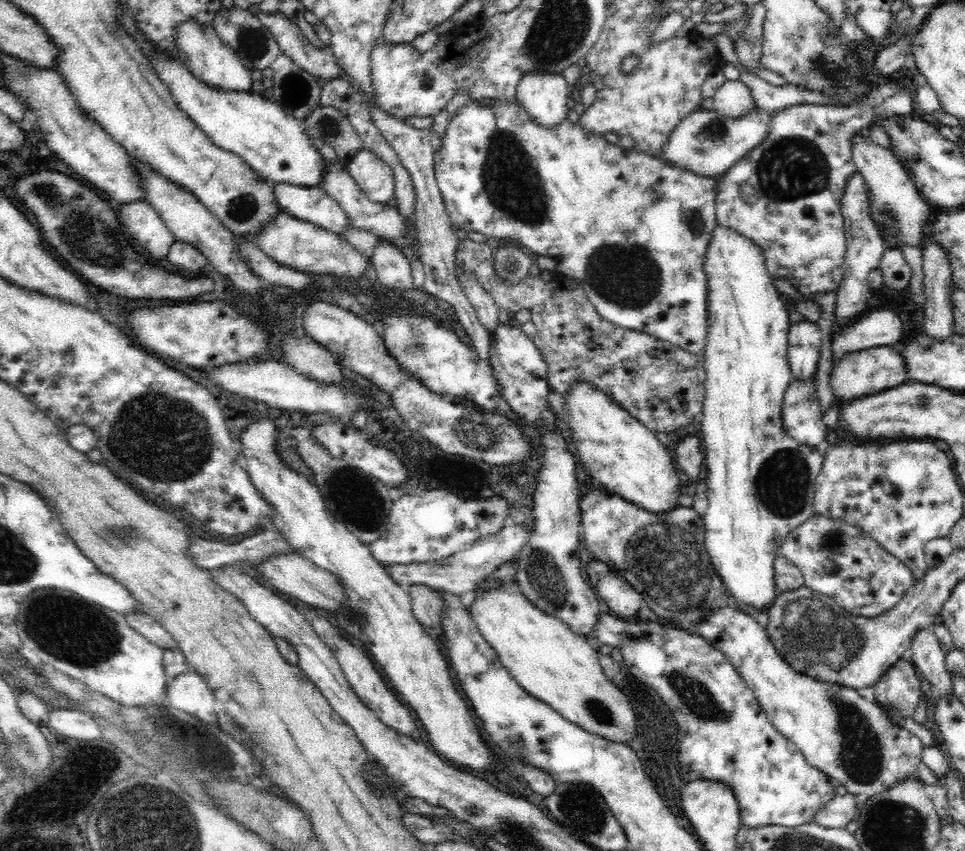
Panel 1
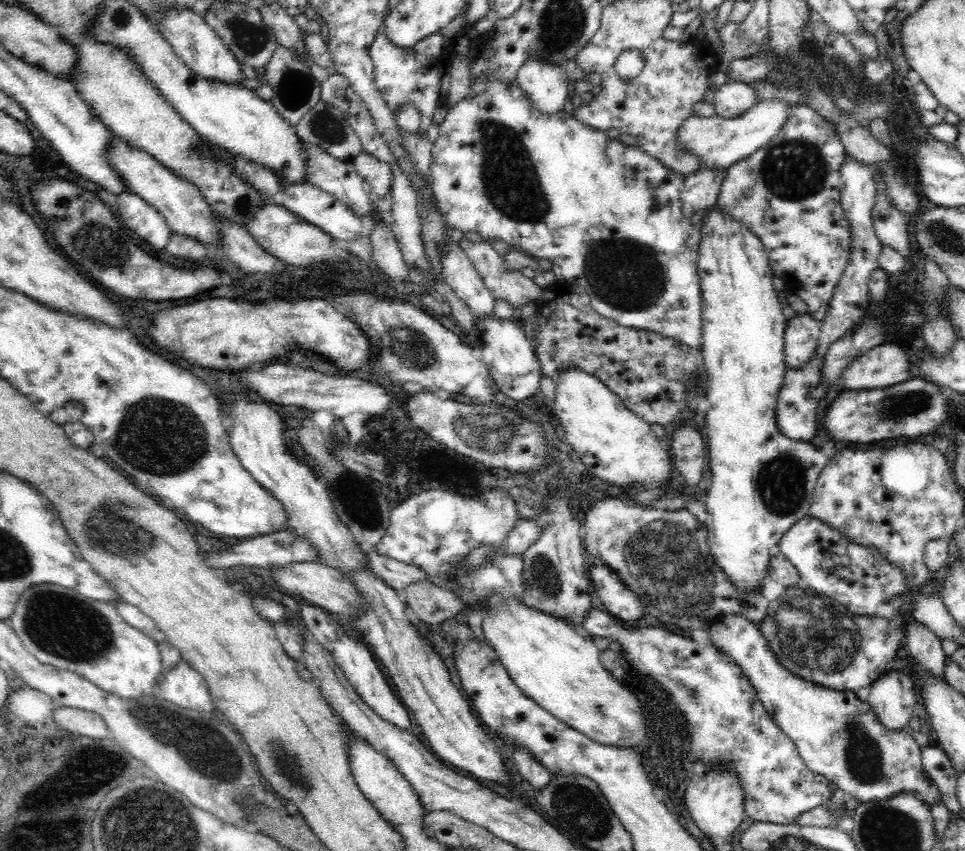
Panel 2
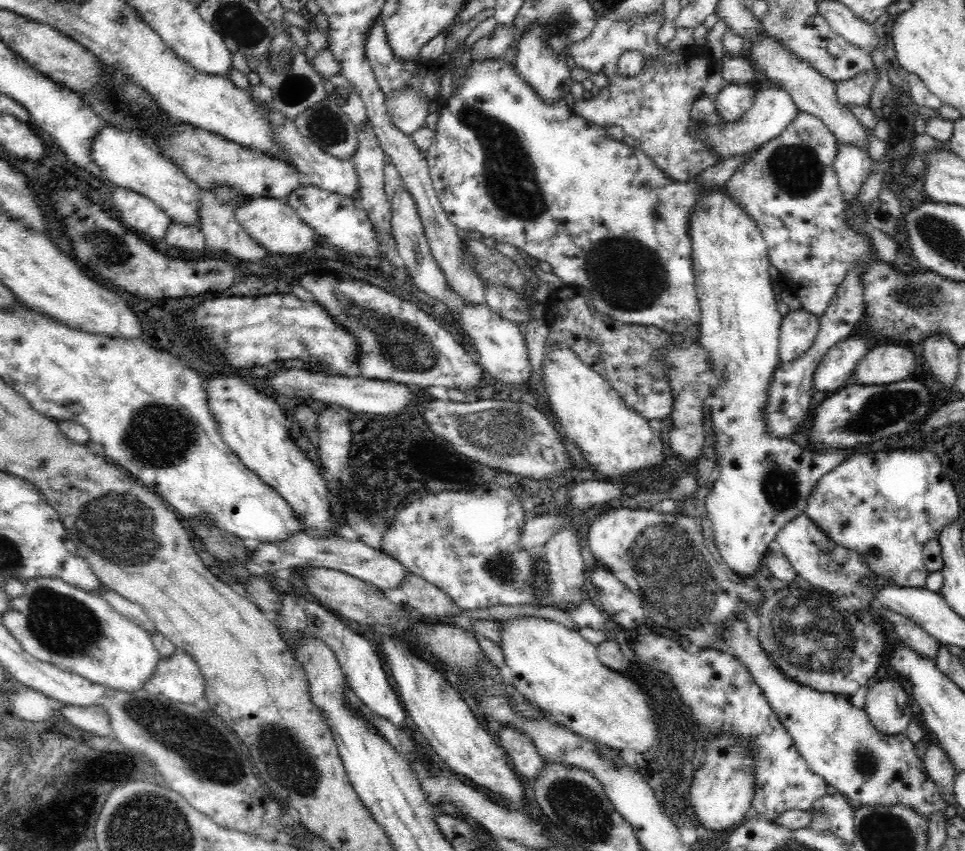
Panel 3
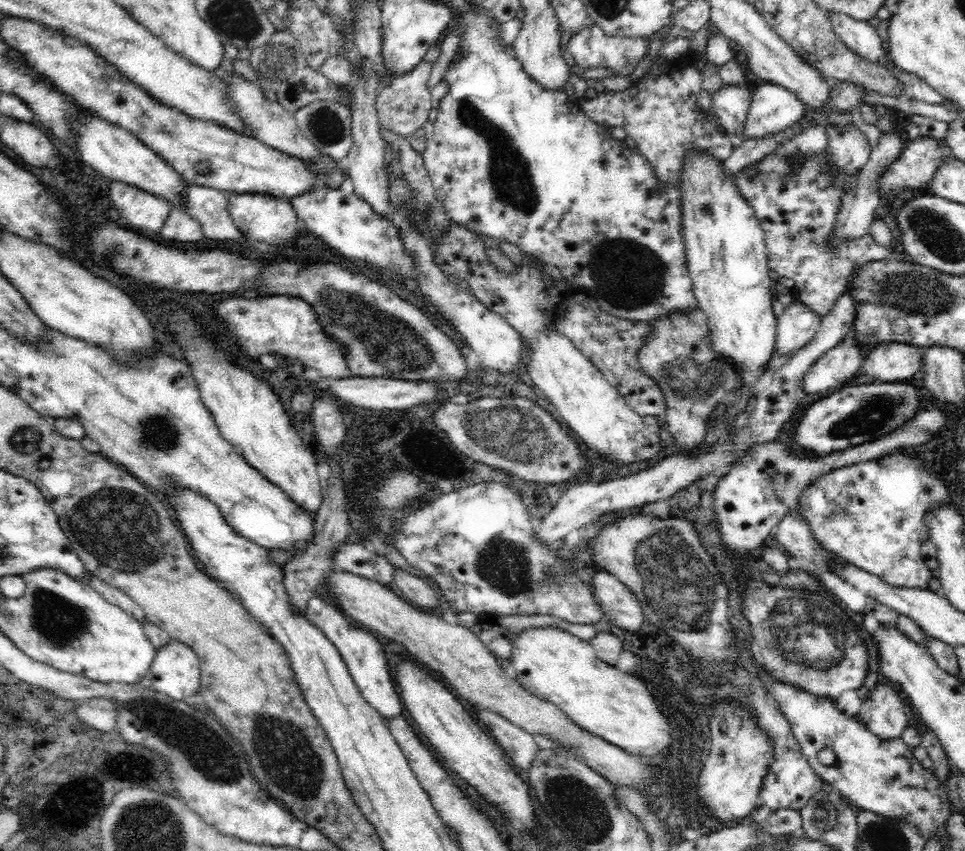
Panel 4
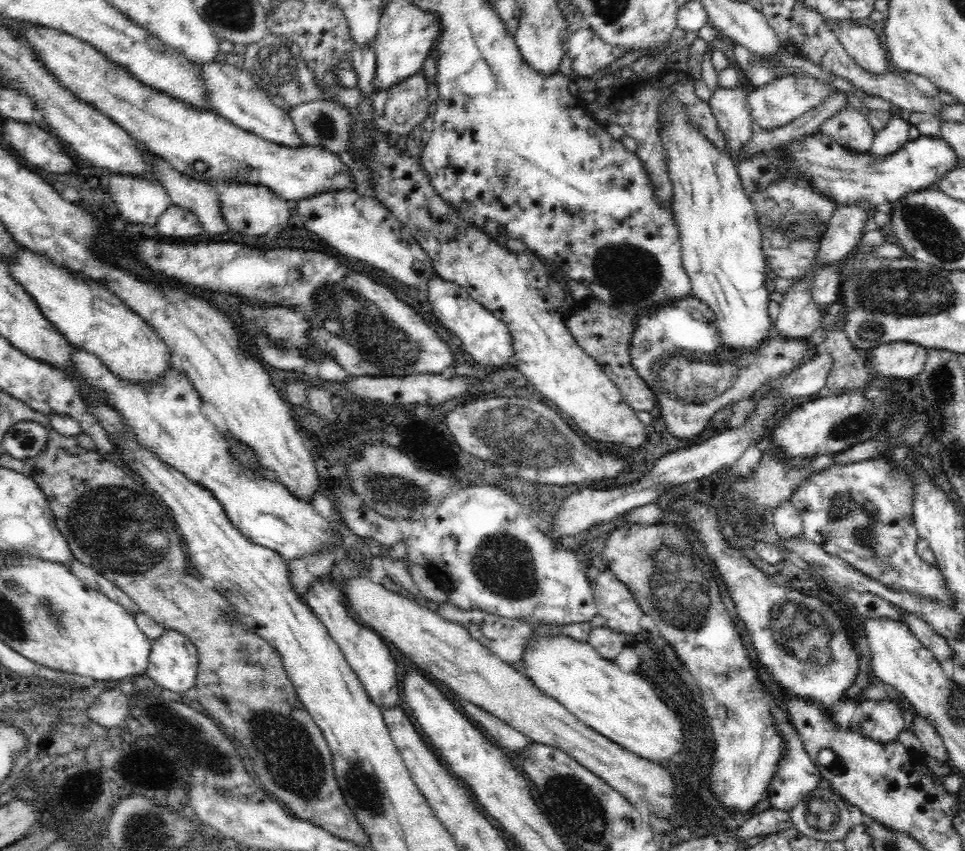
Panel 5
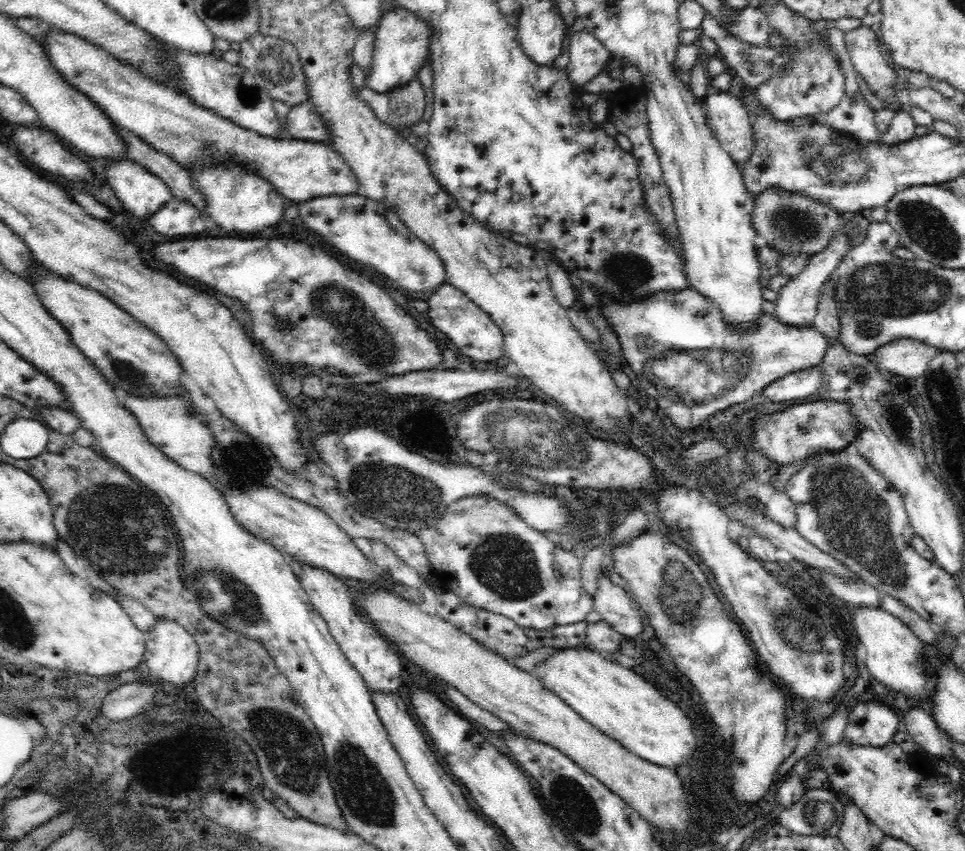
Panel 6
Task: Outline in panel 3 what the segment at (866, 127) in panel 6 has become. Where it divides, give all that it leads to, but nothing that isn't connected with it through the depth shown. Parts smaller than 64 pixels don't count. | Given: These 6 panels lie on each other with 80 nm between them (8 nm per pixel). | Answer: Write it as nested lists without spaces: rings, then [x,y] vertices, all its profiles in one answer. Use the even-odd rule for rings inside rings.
[[[837,142],[833,170],[837,174],[845,202],[850,202],[856,196],[872,164],[868,150],[856,145],[846,145],[846,142]]]

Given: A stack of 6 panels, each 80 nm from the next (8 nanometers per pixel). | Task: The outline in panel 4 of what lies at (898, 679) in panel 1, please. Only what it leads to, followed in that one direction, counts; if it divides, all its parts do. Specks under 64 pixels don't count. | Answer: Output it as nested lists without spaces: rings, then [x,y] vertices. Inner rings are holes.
[[[878,685],[872,689],[854,718],[880,740],[898,738],[909,726],[904,702],[887,685]]]

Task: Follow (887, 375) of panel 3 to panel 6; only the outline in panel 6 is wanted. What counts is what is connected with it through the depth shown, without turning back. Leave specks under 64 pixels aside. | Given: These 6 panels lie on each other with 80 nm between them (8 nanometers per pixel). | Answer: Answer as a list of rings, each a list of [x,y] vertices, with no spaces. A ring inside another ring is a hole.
[[[898,338],[879,346],[871,359],[879,370],[890,370],[904,378],[918,378],[940,352],[915,338]]]

